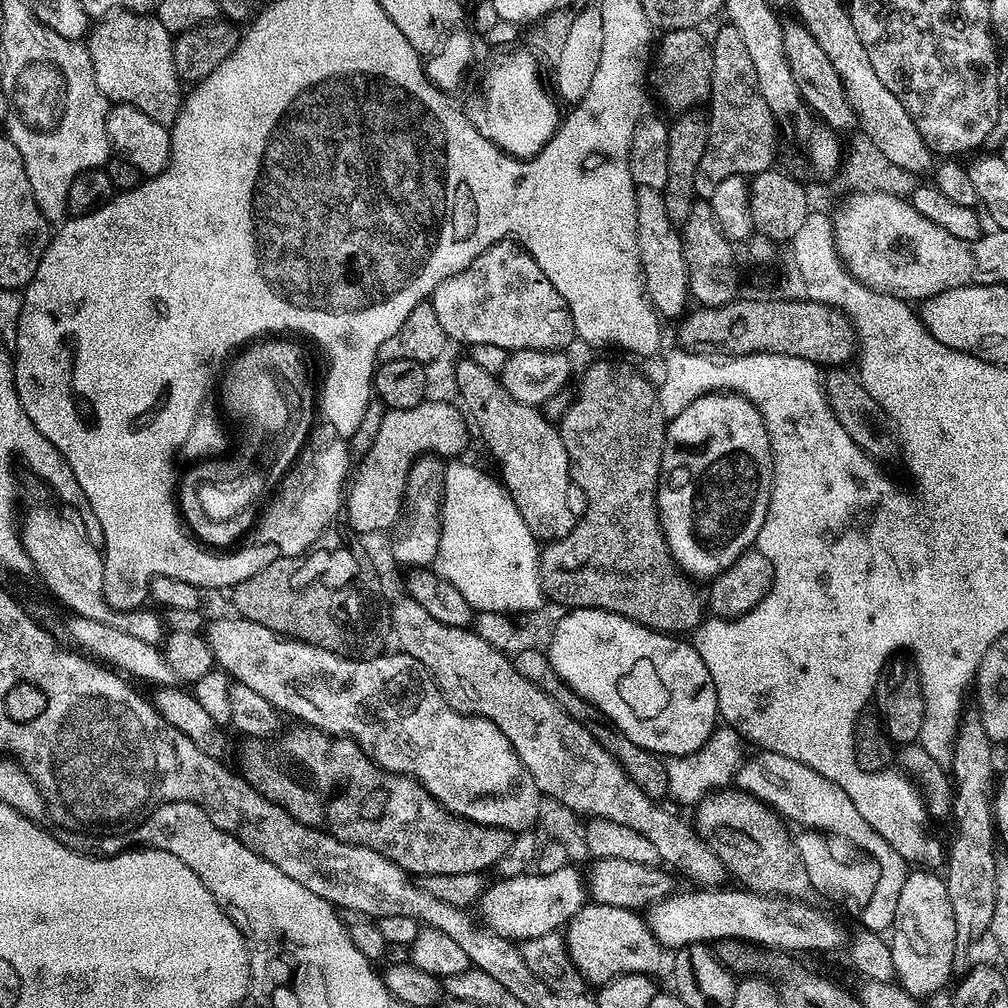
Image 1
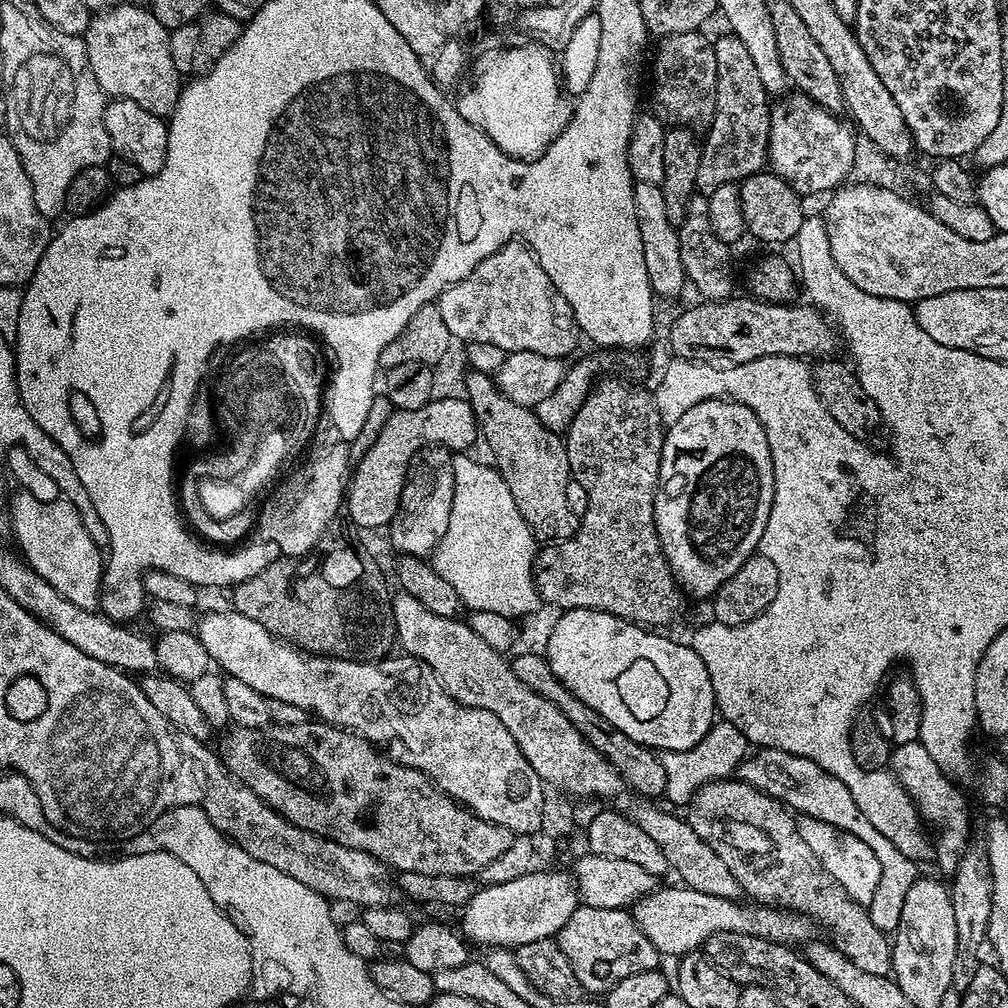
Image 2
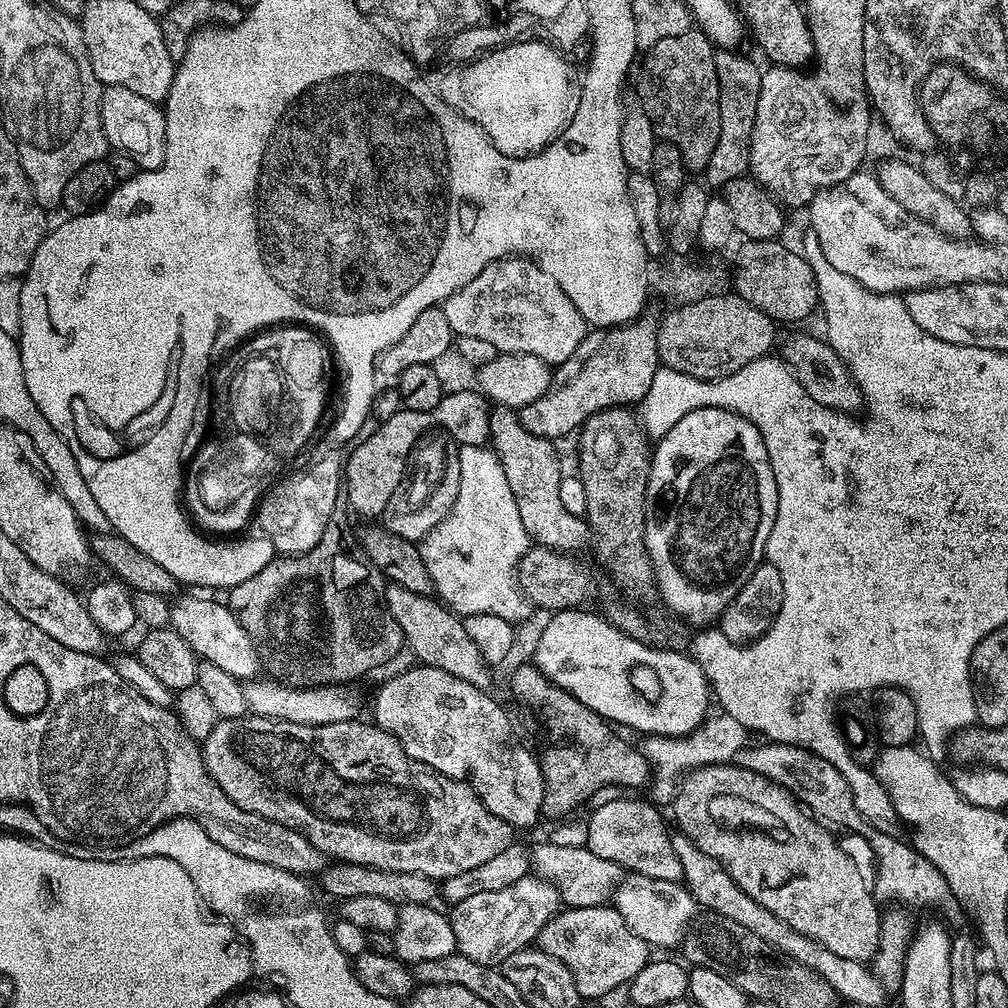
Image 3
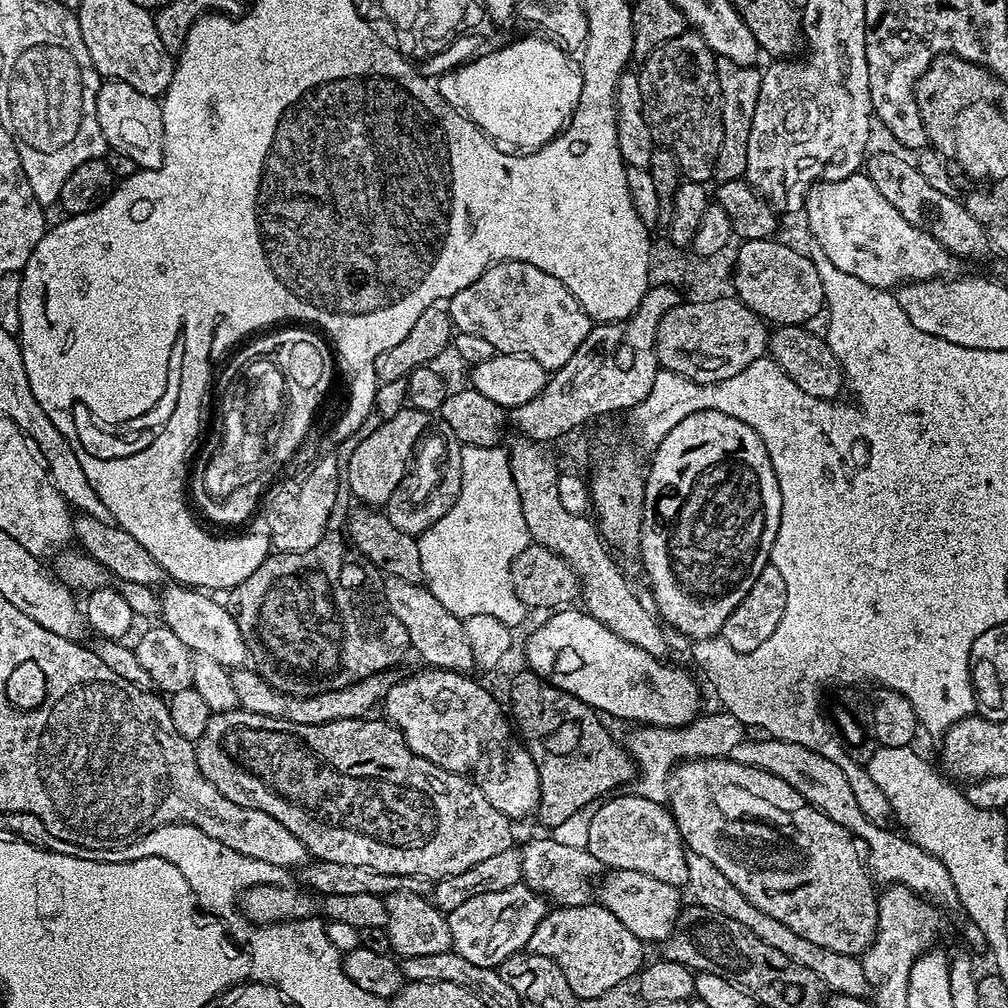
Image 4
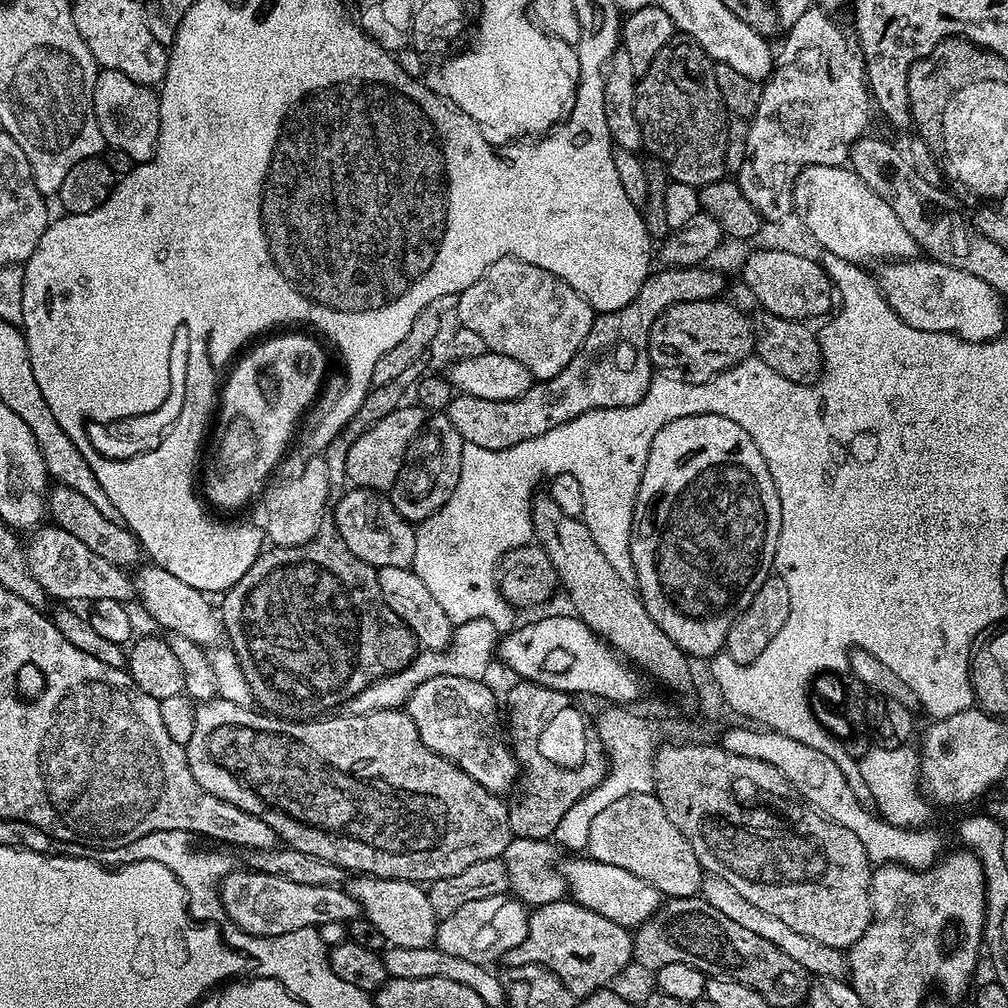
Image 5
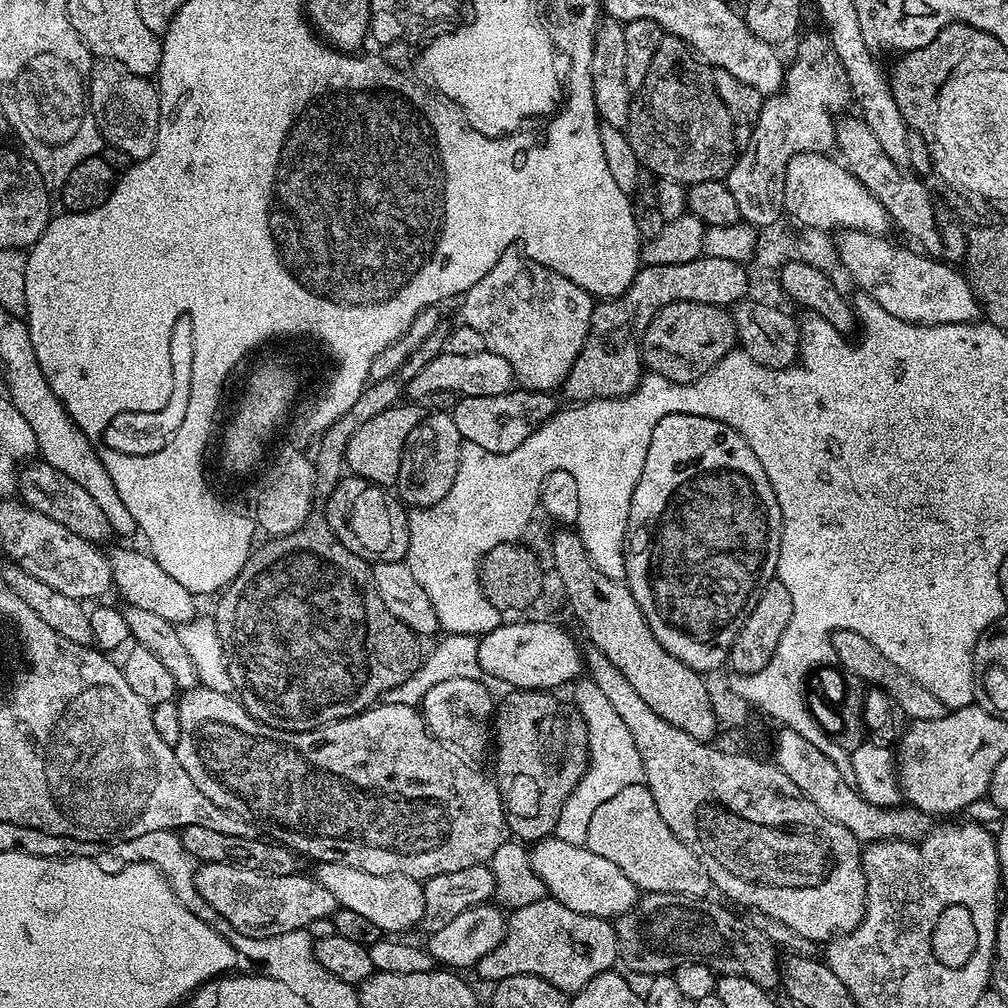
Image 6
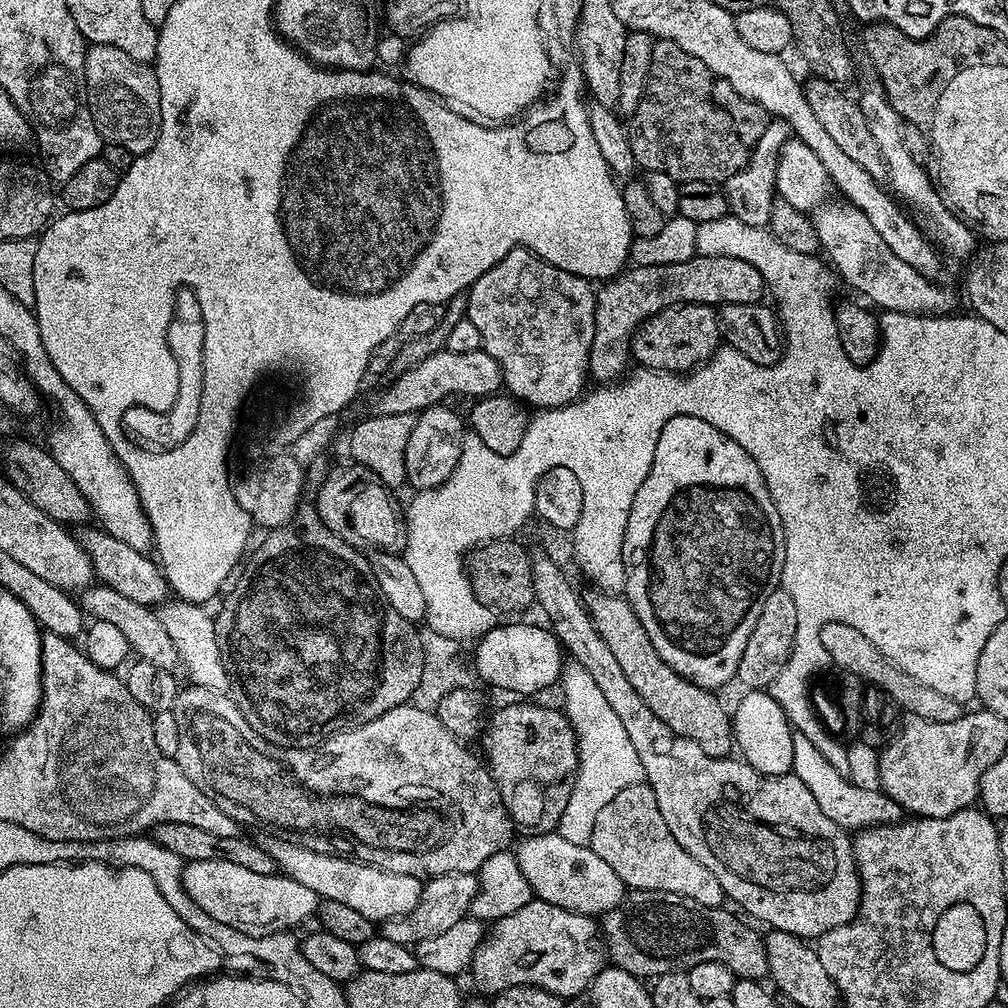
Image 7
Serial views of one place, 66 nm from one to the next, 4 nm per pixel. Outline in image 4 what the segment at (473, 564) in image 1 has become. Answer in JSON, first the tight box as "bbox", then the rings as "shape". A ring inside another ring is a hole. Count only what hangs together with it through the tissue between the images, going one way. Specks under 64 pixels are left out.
{"bbox":[420,445,530,596],"shape":[[[463,445],[462,486],[454,506],[434,526],[421,532],[420,561],[424,580],[440,580],[444,572],[455,566],[456,560],[473,556],[481,564],[480,577],[468,588],[472,596],[482,594],[490,584],[496,584],[509,577],[512,559],[527,548],[530,537],[526,530],[526,518],[522,518],[522,506],[518,490],[514,486],[512,465],[503,447],[479,448]]]}

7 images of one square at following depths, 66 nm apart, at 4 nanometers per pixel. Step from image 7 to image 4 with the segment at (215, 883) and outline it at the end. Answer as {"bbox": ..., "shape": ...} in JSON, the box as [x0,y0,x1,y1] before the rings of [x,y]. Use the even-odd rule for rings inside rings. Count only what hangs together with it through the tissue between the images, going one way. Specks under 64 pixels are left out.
{"bbox":[242,884,388,929],"shape":[[[254,884],[242,893],[242,911],[252,923],[267,926],[286,920],[307,920],[319,914],[325,921],[337,920],[358,929],[366,926],[387,928],[388,911],[384,900],[374,894],[334,894],[317,896],[308,890],[292,893],[291,887],[278,884]]]}

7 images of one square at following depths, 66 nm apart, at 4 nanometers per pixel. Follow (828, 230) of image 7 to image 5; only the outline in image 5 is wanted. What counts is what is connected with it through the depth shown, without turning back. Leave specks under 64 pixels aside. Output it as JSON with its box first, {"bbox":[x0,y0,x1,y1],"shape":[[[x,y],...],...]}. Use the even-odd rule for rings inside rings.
{"bbox":[878,258,1005,342],"shape":[[[931,258],[893,260],[881,263],[879,268],[878,290],[884,296],[884,302],[892,307],[892,316],[902,318],[902,322],[914,326],[914,330],[949,332],[958,338],[972,342],[986,342],[1005,335],[1004,308],[1000,305],[1002,297],[995,288],[982,282],[982,278],[974,278],[974,274],[966,270],[954,270],[954,266],[946,266]]]}

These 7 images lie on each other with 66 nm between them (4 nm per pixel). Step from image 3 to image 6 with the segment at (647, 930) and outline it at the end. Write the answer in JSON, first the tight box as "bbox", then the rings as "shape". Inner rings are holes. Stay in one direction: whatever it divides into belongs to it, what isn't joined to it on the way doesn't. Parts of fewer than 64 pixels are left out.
{"bbox":[531,838,638,918],"shape":[[[555,838],[537,840],[531,845],[532,869],[542,878],[544,891],[551,899],[578,910],[578,914],[615,918],[636,905],[638,889],[614,862],[594,854],[583,844],[571,844]]]}

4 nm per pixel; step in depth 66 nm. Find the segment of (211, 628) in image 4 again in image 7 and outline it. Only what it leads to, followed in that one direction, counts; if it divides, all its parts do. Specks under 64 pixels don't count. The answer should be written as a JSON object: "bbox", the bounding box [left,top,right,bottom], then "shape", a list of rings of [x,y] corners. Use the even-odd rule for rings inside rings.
{"bbox":[78,526,169,606],"shape":[[[99,526],[88,527],[79,529],[78,539],[90,558],[95,579],[99,583],[118,590],[118,594],[123,594],[125,598],[131,598],[139,604],[159,606],[169,599],[169,577],[162,571],[159,563],[155,564],[151,560],[148,552],[139,552],[134,550],[134,546],[126,546],[122,538],[114,538],[114,534],[104,531]]]}

